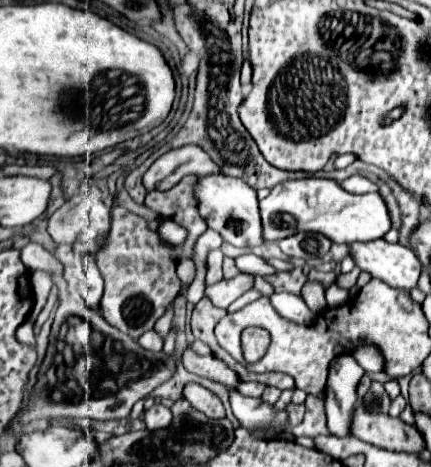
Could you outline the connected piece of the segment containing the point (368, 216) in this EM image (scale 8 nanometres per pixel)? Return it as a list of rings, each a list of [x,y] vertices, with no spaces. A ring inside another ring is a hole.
[[[301,178],[275,186],[267,198],[259,202],[263,240],[281,240],[297,230],[321,232],[335,244],[369,242],[383,238],[391,230],[391,216],[381,194],[349,194],[335,180]],[[275,220],[281,220],[275,224]]]

